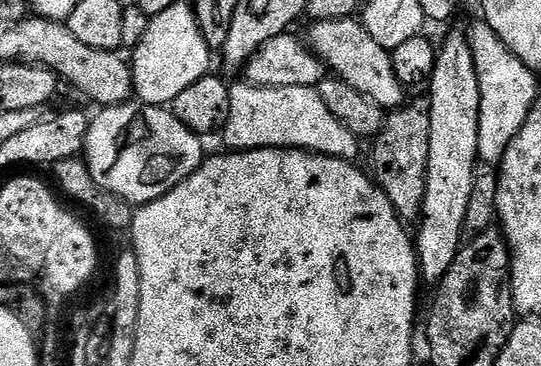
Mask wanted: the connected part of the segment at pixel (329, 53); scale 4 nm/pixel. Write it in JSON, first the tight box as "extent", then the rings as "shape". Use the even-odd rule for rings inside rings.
{"extent":[309,18,405,109],"shape":[[[358,18],[338,19],[337,21],[312,22],[309,46],[328,68],[331,67],[336,76],[344,79],[357,93],[361,93],[369,101],[384,109],[398,109],[404,106],[405,88],[397,81],[397,73],[393,73],[391,52],[385,50],[365,30]]]}

